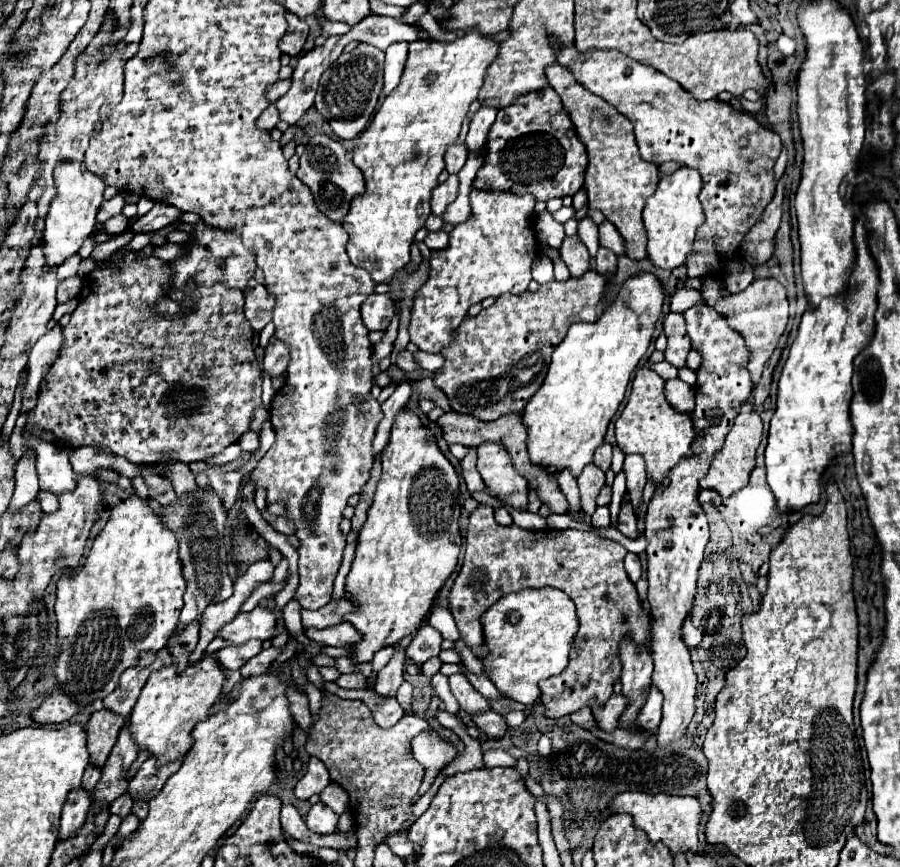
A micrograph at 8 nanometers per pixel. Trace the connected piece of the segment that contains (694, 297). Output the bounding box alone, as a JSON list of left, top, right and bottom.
[671,288,703,312]

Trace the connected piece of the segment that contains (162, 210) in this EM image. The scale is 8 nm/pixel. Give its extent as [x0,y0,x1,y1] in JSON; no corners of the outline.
[131,202,183,232]

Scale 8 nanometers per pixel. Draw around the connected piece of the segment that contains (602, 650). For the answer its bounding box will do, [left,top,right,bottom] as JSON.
[449,506,651,718]

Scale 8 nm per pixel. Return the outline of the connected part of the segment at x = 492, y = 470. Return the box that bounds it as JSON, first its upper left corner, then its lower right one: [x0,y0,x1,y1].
[477,444,527,510]

